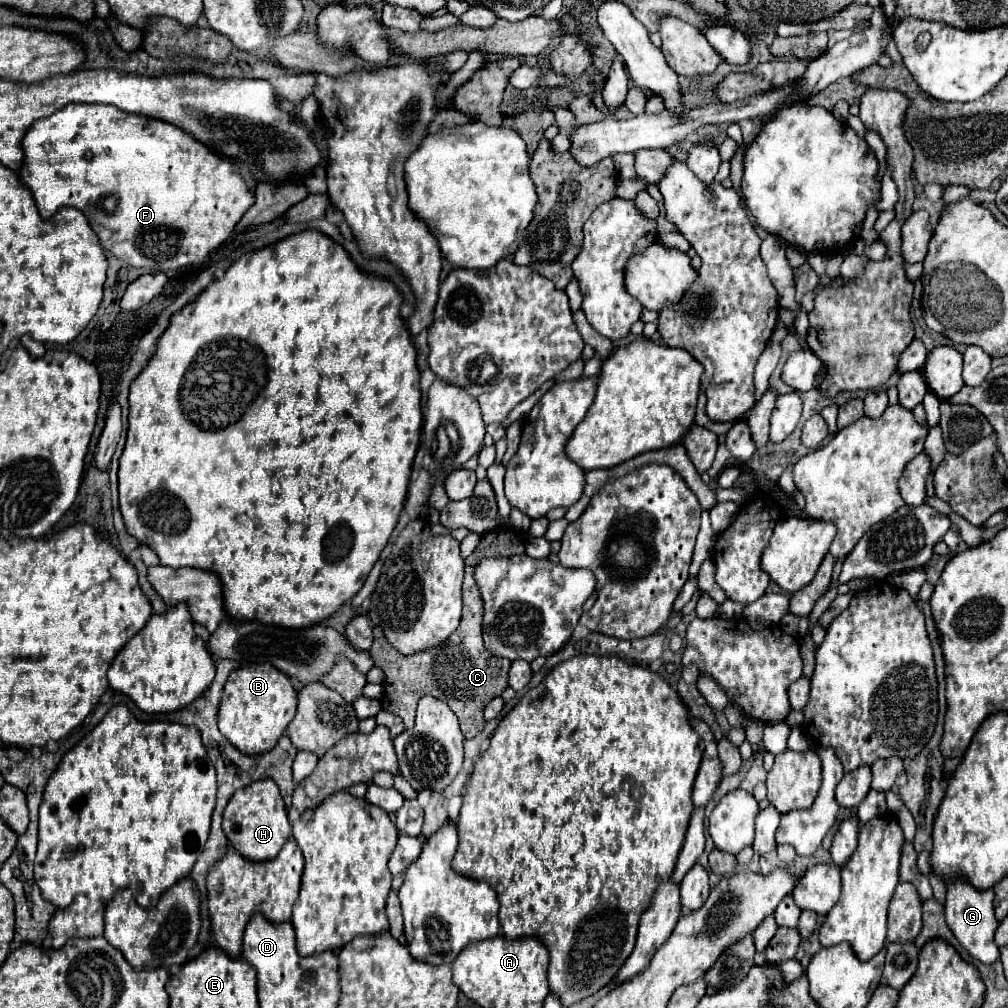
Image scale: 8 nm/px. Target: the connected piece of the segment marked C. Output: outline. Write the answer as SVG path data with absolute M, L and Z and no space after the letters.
M495 528L489 534L481 536L479 546L475 552L465 560L465 582L463 582L463 616L459 628L449 636L447 642L435 646L431 650L423 650L413 656L401 656L389 642L383 638L383 632L375 626L375 640L373 640L373 662L385 672L385 694L381 698L383 710L401 716L407 728L413 728L415 720L415 706L417 700L425 694L441 698L459 718L461 732L469 740L485 728L483 710L485 706L501 696L509 686L509 660L501 660L497 656L487 654L483 648L483 600L479 598L479 590L473 582L473 566L483 556L513 556L523 552L523 540L517 530L511 528Z

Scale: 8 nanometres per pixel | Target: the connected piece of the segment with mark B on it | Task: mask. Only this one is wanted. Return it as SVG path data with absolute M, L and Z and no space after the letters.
M251 664L229 674L219 706L219 730L243 754L271 750L297 710L297 694L287 674L267 664Z

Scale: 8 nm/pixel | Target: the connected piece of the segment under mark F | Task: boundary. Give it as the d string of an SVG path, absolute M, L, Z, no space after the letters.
M71 104L59 110L57 114L51 114L49 118L41 118L31 124L27 134L23 136L23 166L19 168L19 182L31 192L37 210L43 218L51 218L55 212L59 212L63 206L73 206L81 210L89 222L95 234L101 240L101 246L109 252L113 252L123 262L135 266L135 268L147 268L147 270L181 270L185 266L195 266L203 262L203 256L207 256L211 250L215 250L219 244L225 242L225 238L233 232L235 224L241 220L241 216L255 204L255 194L249 190L245 178L239 174L233 162L223 158L219 152L211 150L209 146L203 146L199 140L191 138L191 134L179 130L175 124L159 118L147 118L143 114L127 114L115 106L89 106L89 104Z

